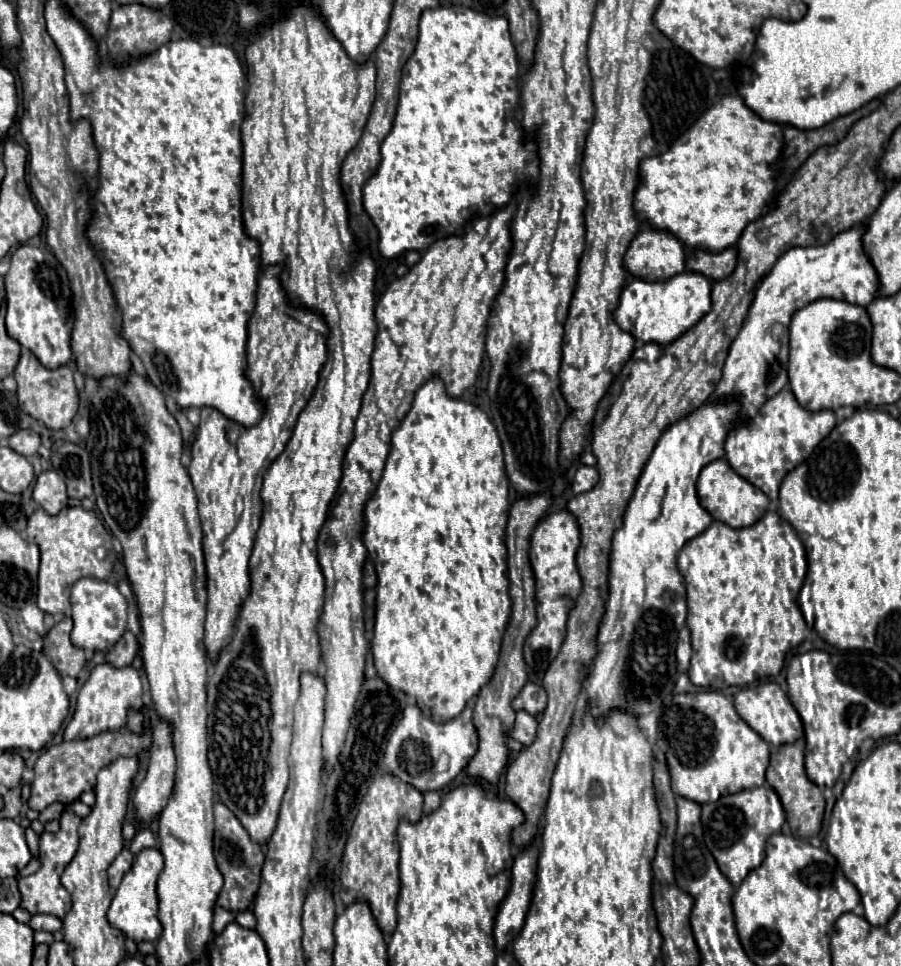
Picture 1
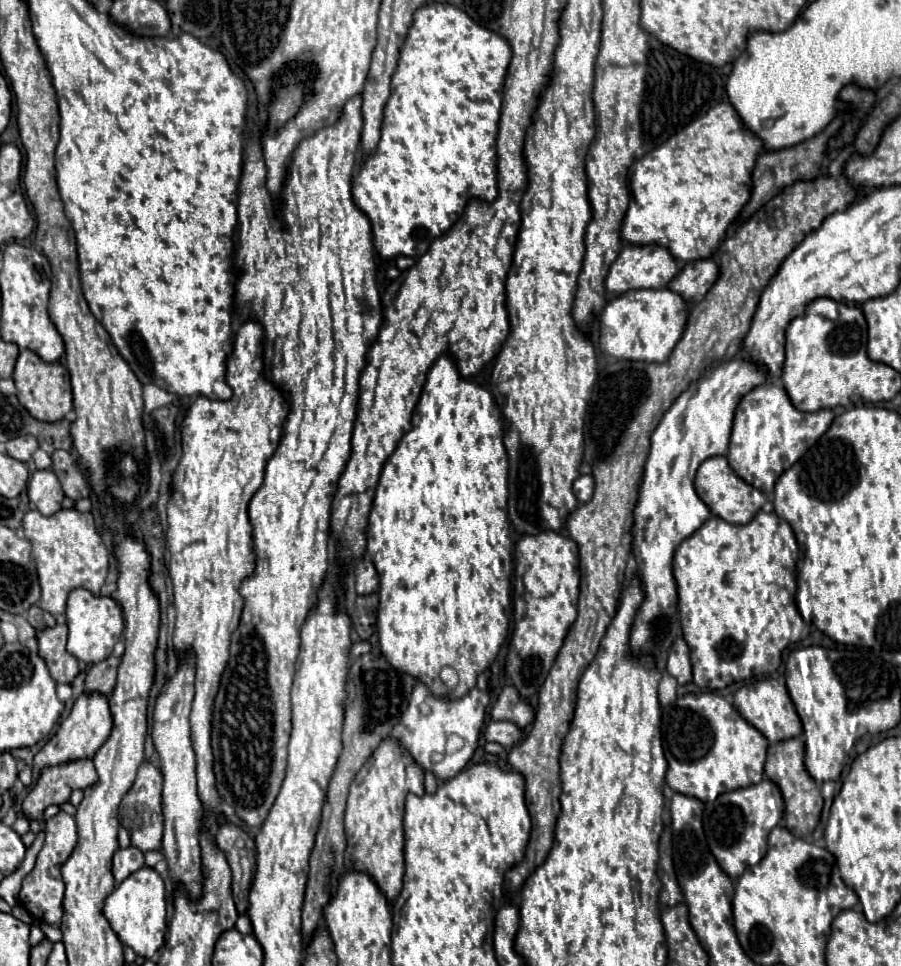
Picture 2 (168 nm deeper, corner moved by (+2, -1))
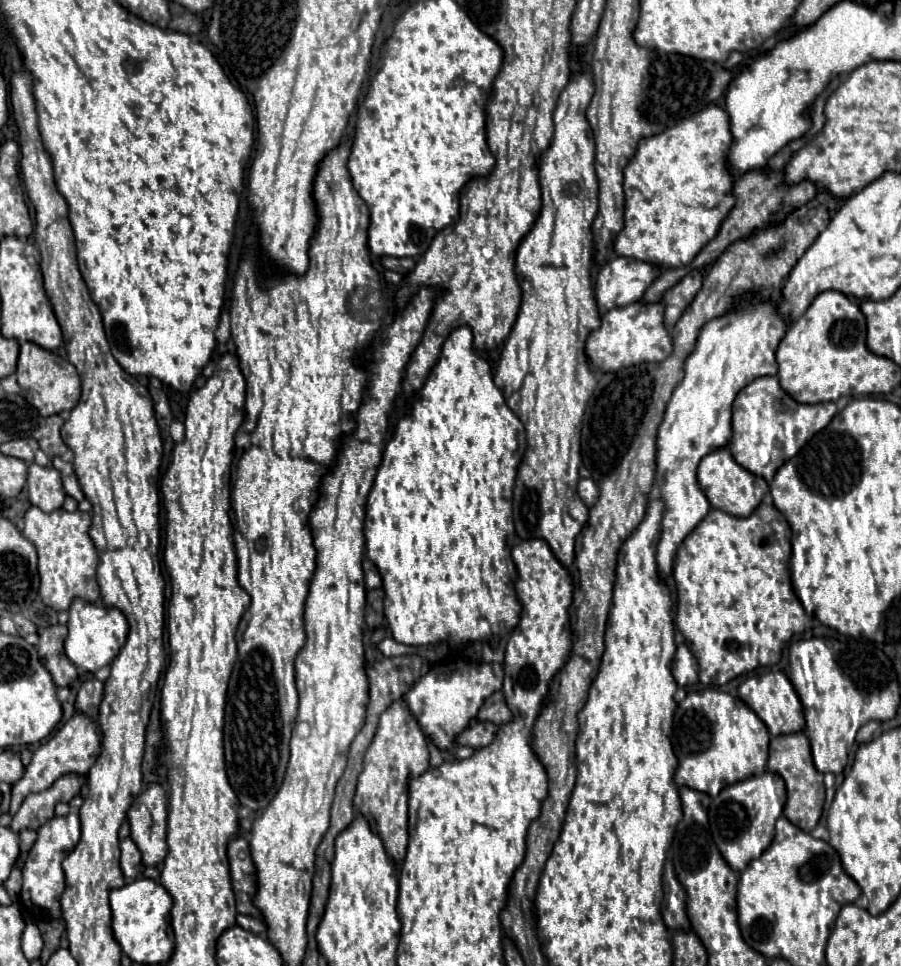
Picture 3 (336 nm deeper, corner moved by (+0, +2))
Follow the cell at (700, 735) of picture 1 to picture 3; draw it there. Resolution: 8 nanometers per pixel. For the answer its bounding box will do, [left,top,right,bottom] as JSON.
[673,690,769,796]

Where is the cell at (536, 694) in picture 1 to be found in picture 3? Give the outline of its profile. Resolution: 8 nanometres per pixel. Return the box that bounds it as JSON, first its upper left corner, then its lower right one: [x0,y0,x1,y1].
[477,692,513,726]

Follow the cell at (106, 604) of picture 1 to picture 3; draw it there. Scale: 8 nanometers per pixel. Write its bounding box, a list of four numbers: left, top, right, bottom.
[65,598,129,672]

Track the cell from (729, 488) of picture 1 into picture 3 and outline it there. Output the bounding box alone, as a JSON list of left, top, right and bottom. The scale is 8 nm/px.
[697,448,769,516]

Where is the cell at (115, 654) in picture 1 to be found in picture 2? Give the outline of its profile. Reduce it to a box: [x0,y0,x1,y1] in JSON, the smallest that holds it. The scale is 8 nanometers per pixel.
[85,657,121,695]

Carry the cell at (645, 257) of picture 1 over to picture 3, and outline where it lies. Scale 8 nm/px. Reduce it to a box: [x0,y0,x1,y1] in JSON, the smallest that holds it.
[595,256,659,310]

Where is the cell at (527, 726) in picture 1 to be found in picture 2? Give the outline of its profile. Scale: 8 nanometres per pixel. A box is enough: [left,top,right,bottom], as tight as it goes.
[483,721,521,749]

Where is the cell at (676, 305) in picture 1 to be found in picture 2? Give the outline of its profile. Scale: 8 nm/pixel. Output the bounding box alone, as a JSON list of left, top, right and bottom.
[599,289,689,363]

